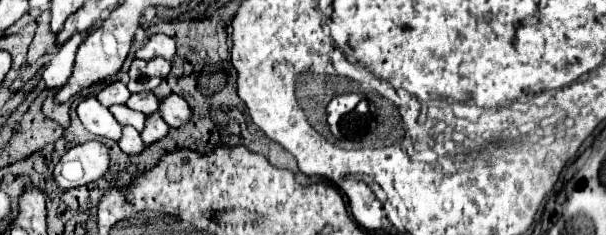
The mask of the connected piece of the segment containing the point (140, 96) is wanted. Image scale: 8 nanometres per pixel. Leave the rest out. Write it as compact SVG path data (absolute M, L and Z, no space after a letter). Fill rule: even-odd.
M133 93L125 105L133 111L143 113L143 115L151 115L157 111L159 99L153 93Z

